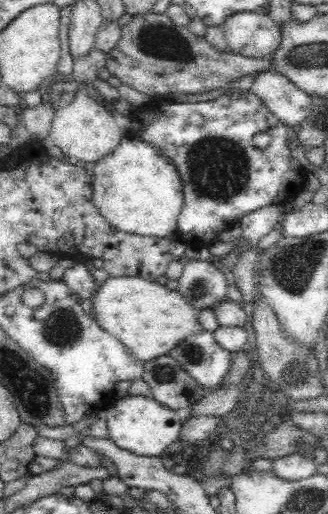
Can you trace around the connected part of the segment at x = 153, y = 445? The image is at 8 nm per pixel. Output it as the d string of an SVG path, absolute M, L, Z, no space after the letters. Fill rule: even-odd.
M126 395L121 399L111 400L104 408L107 414L108 439L115 442L121 449L138 456L162 457L172 442L178 440L182 428L183 417L153 398L143 395Z

